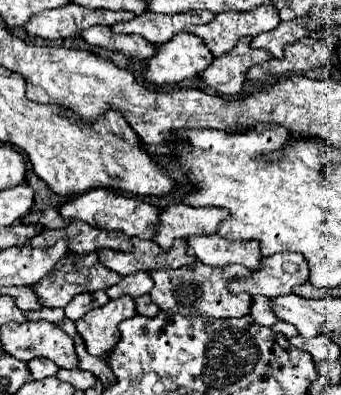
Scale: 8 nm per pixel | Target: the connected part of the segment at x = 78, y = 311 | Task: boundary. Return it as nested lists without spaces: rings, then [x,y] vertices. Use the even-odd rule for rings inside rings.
[[[85,292],[81,296],[75,296],[67,306],[65,306],[65,316],[69,320],[77,320],[81,316],[85,316],[89,310],[103,306],[105,302],[109,302],[105,292]]]

